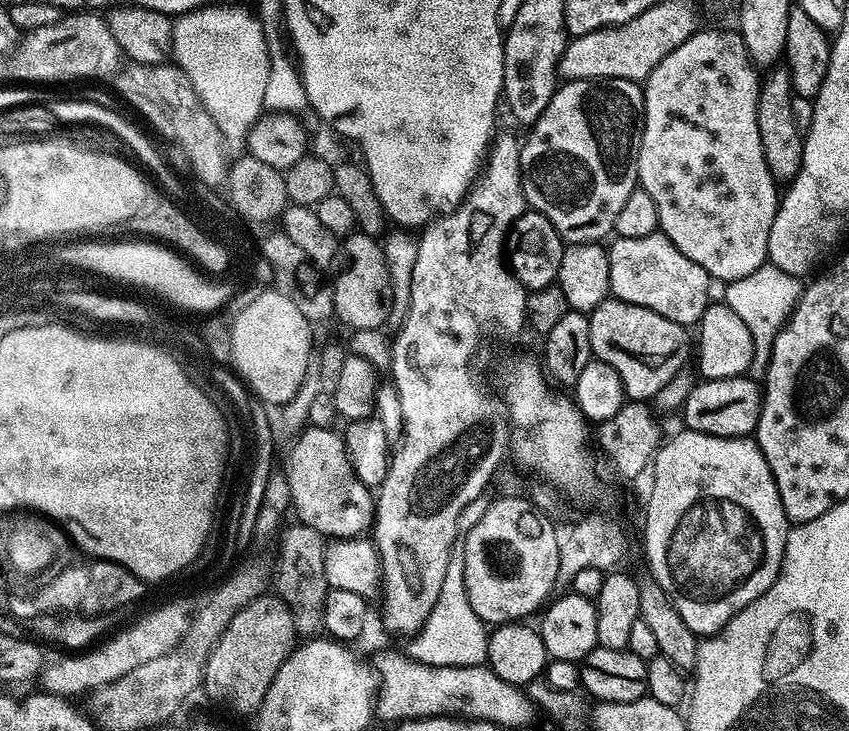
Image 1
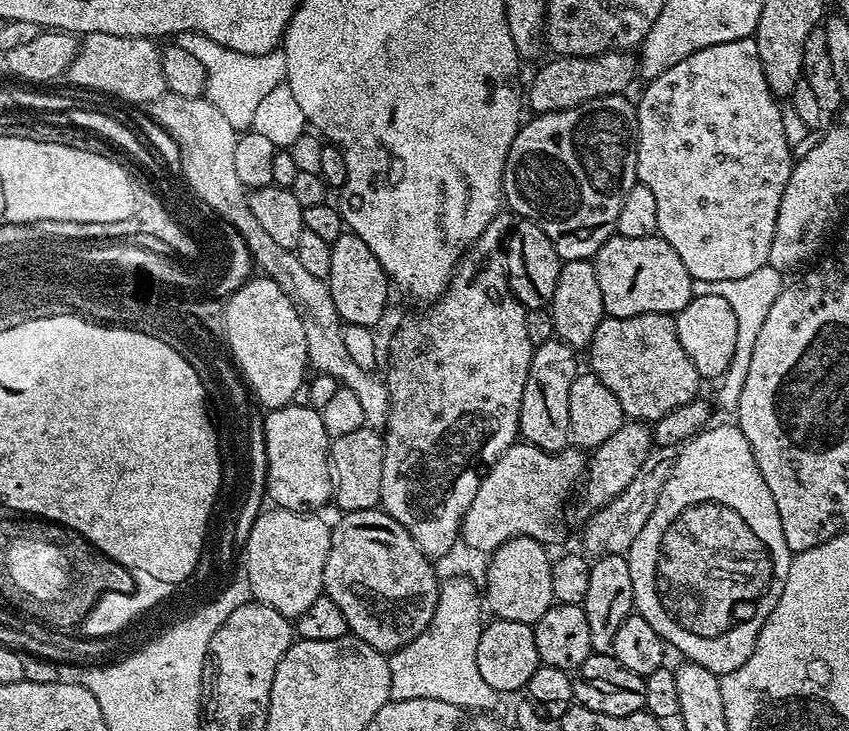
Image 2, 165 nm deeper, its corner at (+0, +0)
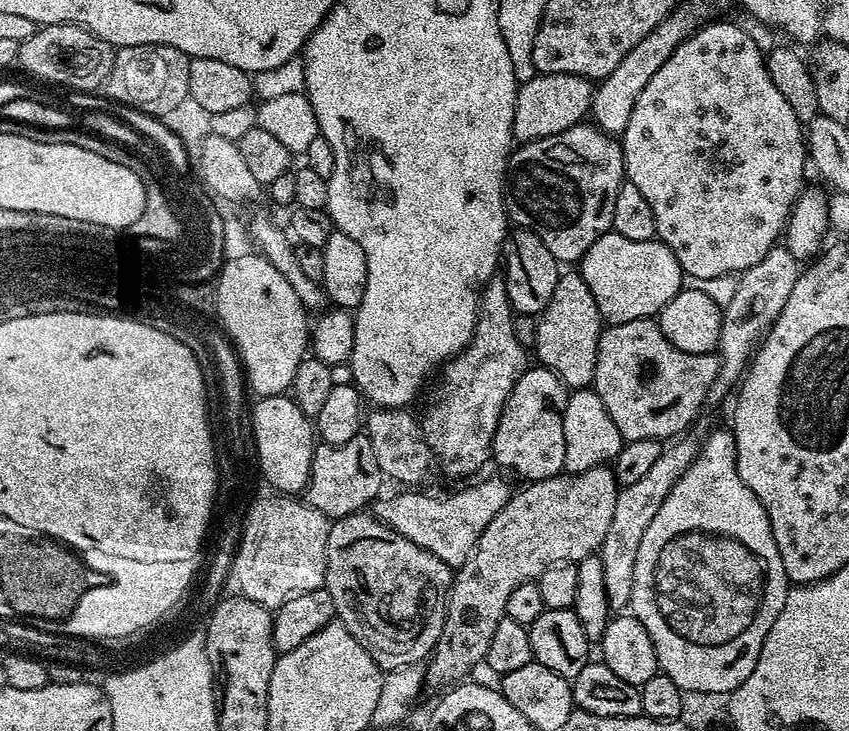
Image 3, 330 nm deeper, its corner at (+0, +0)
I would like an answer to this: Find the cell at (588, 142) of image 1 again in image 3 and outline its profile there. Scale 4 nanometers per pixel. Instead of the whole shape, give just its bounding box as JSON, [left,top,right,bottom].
[504,122,626,266]

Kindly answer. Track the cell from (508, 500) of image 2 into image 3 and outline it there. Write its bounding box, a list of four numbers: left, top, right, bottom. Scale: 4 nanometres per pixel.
[374,480,510,570]

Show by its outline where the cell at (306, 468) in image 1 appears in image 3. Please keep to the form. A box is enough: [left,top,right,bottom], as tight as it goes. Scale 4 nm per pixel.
[252,395,314,494]

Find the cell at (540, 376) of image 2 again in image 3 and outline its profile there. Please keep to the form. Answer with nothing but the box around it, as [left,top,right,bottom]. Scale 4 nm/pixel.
[492,366,569,481]

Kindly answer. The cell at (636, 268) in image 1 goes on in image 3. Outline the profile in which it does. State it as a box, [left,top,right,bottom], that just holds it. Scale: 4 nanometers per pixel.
[578,230,682,324]

